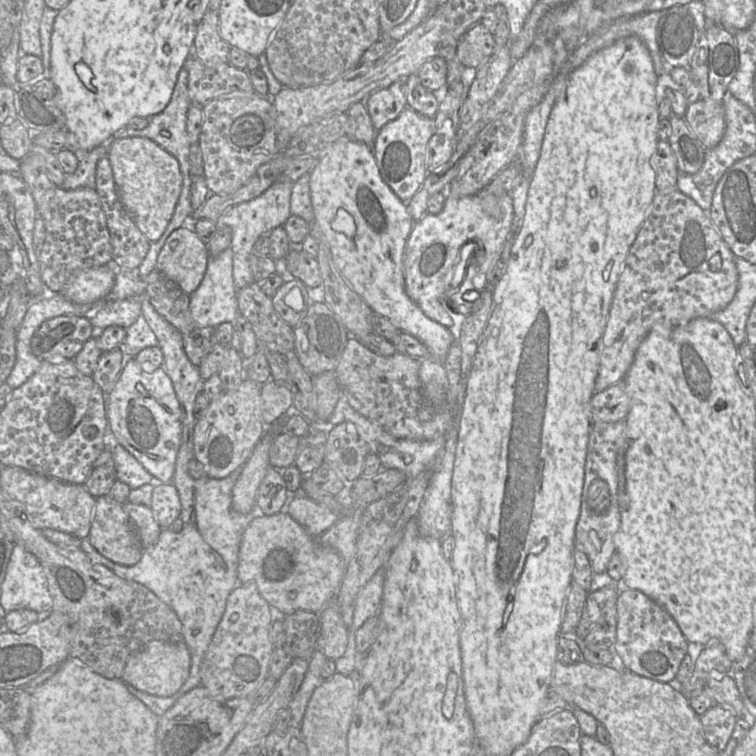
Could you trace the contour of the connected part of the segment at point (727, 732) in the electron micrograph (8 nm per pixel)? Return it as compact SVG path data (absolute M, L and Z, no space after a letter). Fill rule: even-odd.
M714 704L699 717L707 743L718 751L725 749L737 722L734 713L728 708Z

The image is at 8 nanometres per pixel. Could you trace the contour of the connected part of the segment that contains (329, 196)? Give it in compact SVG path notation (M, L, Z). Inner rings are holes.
M349 137L333 143L316 159L310 172L310 194L315 222L328 243L334 265L342 277L375 315L388 318L401 332L416 337L427 347L430 354L428 357L444 363L454 341L452 331L428 318L405 291L405 247L414 220L408 212L406 202L401 201L382 179L372 148Z

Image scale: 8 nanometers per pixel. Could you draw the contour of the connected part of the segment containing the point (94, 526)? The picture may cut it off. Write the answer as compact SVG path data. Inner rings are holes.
M106 495L96 499L87 538L101 555L125 566L139 562L144 552L144 547L123 504Z

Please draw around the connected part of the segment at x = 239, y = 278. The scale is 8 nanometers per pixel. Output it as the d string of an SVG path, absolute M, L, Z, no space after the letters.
M276 181L260 196L227 208L215 222L216 225L227 225L231 229L230 248L233 252L233 280L237 290L254 283L251 255L256 240L262 235L269 235L275 228L283 226L290 217L292 186L291 181Z

